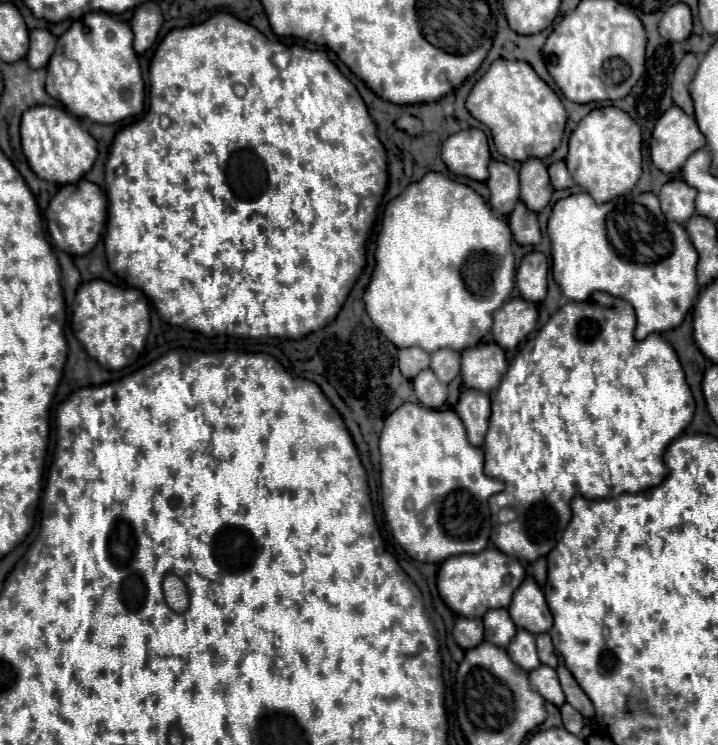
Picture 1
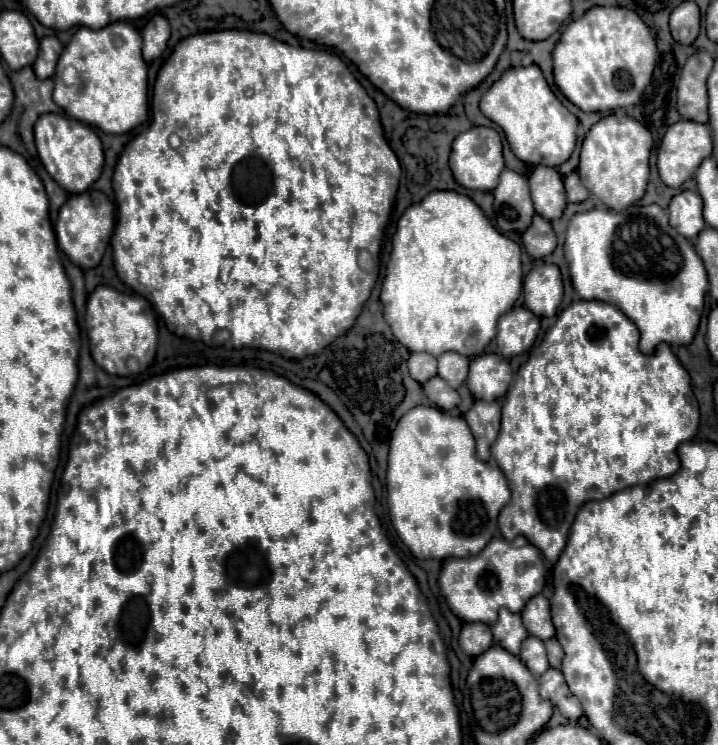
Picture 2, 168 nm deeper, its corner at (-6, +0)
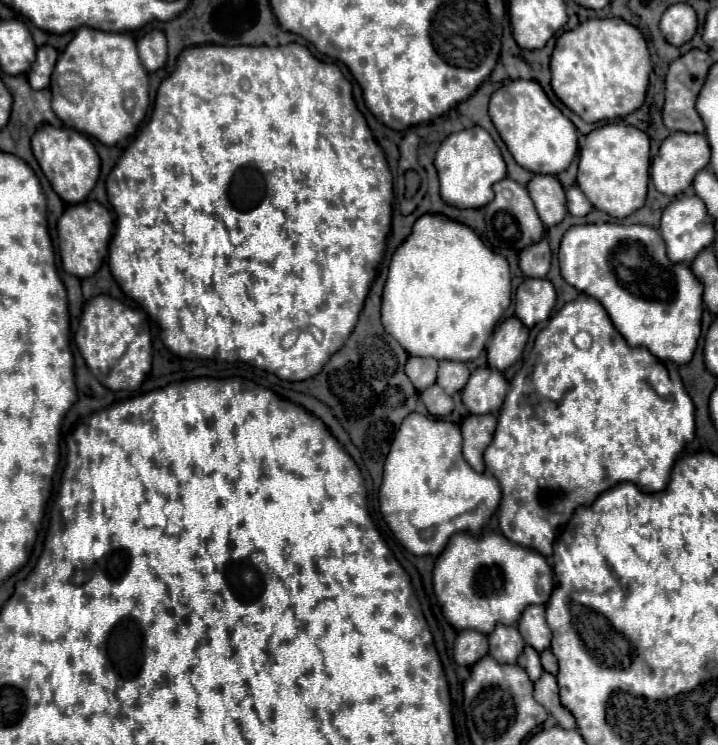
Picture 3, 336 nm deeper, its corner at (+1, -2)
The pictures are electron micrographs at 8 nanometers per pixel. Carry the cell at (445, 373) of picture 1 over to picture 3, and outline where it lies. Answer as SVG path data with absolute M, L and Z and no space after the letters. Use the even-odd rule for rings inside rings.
M444 360L444 362L440 362L438 384L452 396L464 388L464 382L468 382L468 374L470 374L470 370L464 362Z

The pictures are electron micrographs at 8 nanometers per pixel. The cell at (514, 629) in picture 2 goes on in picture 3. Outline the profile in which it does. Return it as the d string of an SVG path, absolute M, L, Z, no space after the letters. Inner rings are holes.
M496 626L496 630L488 636L490 640L490 654L498 662L516 664L520 650L524 650L524 640L516 626Z

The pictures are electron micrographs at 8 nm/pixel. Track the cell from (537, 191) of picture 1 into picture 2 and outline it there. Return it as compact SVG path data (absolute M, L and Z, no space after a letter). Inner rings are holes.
M535 166L529 174L531 198L537 214L547 220L555 220L563 214L567 198L563 190L563 176L551 166Z

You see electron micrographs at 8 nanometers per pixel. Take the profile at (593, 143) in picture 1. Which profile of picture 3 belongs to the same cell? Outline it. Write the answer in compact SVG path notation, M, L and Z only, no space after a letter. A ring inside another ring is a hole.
M610 122L586 136L586 144L580 150L578 164L578 188L590 200L596 210L606 212L612 218L626 218L646 202L648 192L648 168L650 168L650 140L642 130L630 124Z

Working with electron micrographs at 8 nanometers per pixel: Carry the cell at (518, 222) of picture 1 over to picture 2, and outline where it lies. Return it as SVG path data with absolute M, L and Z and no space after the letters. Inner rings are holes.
M539 214L533 216L531 228L527 228L527 232L523 232L521 238L523 238L527 252L535 260L543 258L545 254L551 254L553 248L557 246L557 238L555 238L555 232L551 228L551 222Z

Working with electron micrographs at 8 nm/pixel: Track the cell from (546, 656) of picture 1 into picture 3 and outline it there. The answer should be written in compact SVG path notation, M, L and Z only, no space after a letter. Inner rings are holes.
M544 650L542 654L540 654L540 660L542 660L542 668L546 670L546 672L550 672L550 674L558 674L558 662L556 662L556 656L550 652L550 650Z

